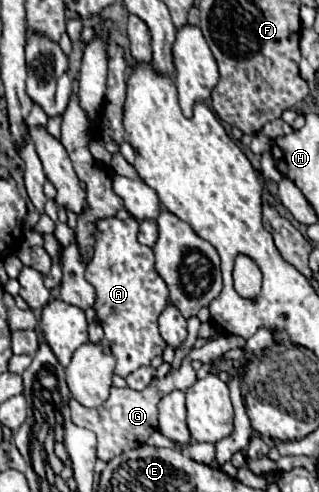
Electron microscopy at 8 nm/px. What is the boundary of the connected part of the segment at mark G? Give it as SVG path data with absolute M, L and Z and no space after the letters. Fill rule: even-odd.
M186 356L182 360L180 370L168 372L166 378L162 378L162 380L154 378L150 382L150 386L146 390L142 390L142 392L130 390L128 386L126 388L112 388L110 390L110 398L100 408L84 408L76 400L70 400L72 422L76 426L92 430L98 436L98 458L102 458L102 460L108 462L114 456L118 456L118 454L122 454L126 450L138 448L138 446L142 446L146 442L146 438L158 428L158 402L166 394L170 394L172 390L186 392L196 382L196 372L194 372L194 368L192 368L190 362L192 360Z

